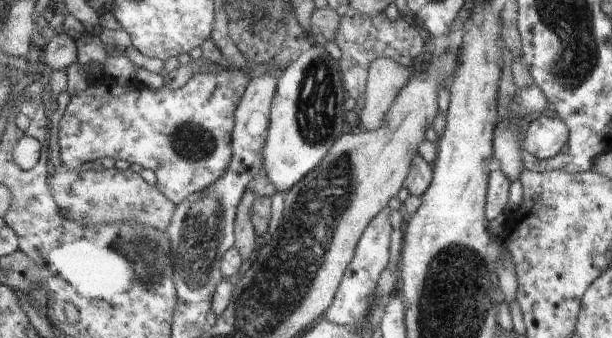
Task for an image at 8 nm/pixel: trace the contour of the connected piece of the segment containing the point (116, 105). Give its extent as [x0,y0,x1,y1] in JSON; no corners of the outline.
[59,39,250,205]

